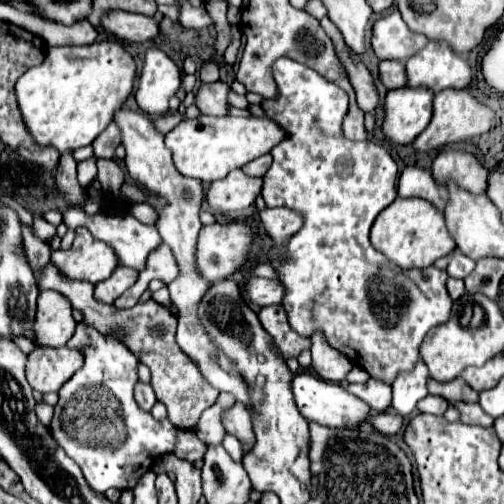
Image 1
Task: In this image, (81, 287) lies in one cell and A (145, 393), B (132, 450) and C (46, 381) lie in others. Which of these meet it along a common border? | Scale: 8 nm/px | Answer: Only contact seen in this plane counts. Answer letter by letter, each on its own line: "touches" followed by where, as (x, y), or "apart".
A: touches (153, 391)
B: touches (130, 350)
C: apart

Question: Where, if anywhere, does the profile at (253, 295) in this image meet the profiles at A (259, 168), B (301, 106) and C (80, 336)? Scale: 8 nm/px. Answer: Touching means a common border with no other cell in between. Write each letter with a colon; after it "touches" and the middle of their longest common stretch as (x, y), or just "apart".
A: apart
B: touches (283, 290)
C: apart

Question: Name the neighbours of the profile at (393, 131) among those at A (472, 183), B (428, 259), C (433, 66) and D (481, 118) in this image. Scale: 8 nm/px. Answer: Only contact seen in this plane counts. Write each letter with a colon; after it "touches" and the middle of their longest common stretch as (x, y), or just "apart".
A: apart
B: apart
C: touches (421, 86)
D: touches (430, 119)

